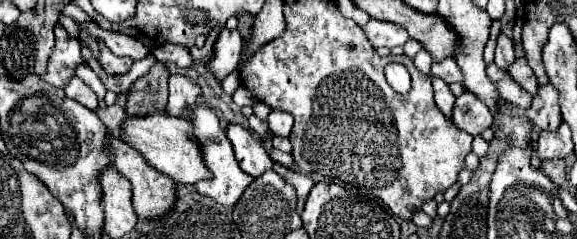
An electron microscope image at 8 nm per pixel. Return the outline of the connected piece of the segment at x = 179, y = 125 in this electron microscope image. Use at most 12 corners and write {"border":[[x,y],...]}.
{"border":[[127,119],[121,137],[173,181],[211,179],[191,121]]}

